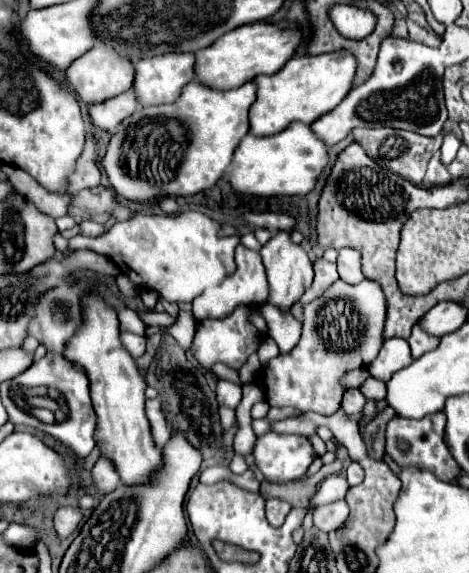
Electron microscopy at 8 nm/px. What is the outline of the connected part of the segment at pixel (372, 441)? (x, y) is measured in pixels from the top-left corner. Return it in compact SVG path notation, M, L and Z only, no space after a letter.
M384 408L384 410L366 426L366 430L364 430L364 434L362 434L362 440L364 440L366 448L368 448L368 454L377 460L383 460L385 453L386 424L390 422L392 416L396 416L396 412L394 412L392 408Z

